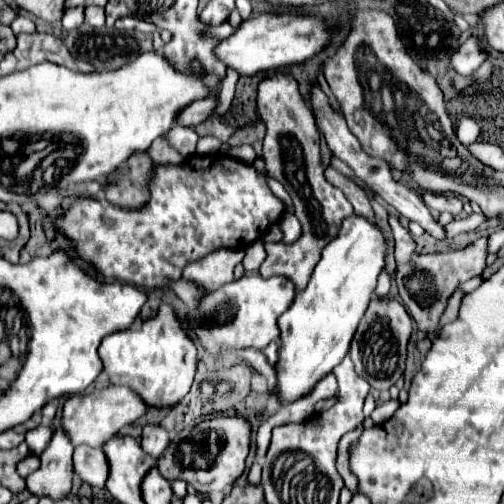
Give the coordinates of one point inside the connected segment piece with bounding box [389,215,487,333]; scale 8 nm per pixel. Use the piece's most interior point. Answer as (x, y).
(425, 282)

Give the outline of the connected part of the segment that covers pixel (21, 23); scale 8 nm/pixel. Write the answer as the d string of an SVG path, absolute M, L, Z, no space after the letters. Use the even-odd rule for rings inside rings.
M21 15L11 23L11 29L13 29L17 35L21 35L21 33L35 33L33 21L31 21L31 19L25 19L25 17L21 17Z

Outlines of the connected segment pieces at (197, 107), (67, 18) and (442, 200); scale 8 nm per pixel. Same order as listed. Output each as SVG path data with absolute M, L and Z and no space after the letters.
M203 99L203 101L195 101L189 107L185 107L179 117L177 117L177 125L185 125L185 127L195 127L199 123L203 123L207 117L211 117L215 113L219 105L219 99Z
M73 7L73 9L69 9L69 11L63 15L63 29L65 29L65 31L73 31L73 29L81 27L83 21L85 21L83 7Z
M425 191L421 197L423 197L423 201L425 201L425 205L427 205L429 209L439 211L439 213L449 211L449 213L453 213L453 215L459 215L461 209L463 209L461 201L459 201L457 197L453 197L453 195L437 195L437 193Z

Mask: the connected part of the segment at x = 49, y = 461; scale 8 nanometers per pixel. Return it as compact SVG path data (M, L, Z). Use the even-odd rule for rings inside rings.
M57 427L53 437L41 457L41 469L31 473L27 481L27 491L37 497L65 499L71 493L71 477L73 477L73 445L69 441L69 433Z

